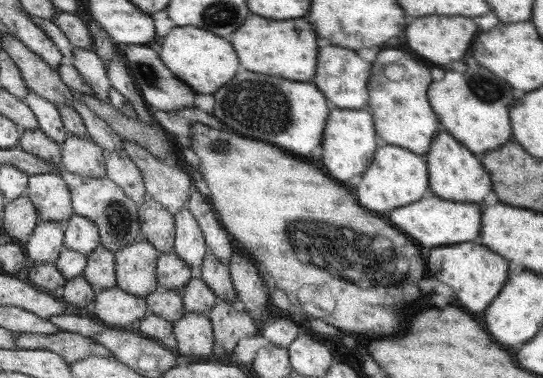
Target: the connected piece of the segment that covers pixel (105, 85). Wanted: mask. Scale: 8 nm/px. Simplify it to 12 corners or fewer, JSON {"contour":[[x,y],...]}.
{"contour":[[74,47],[68,63],[93,87],[94,97],[109,100],[107,69],[93,50]]}

